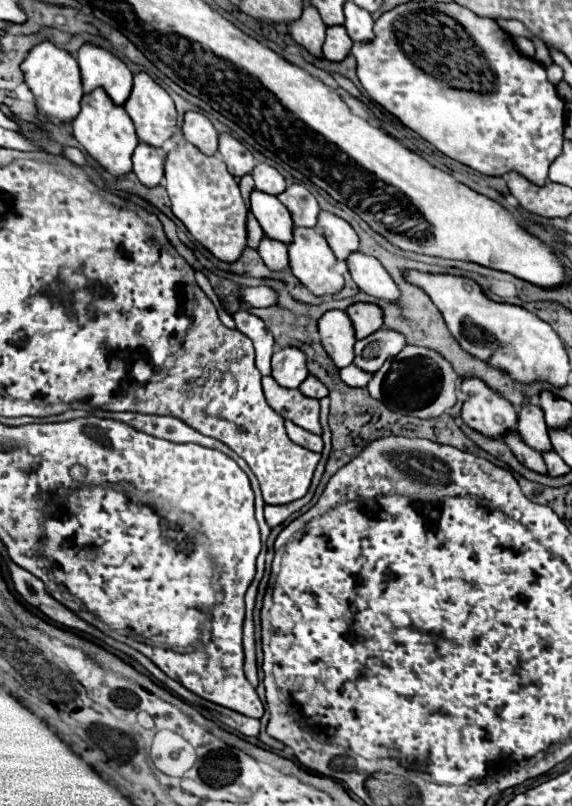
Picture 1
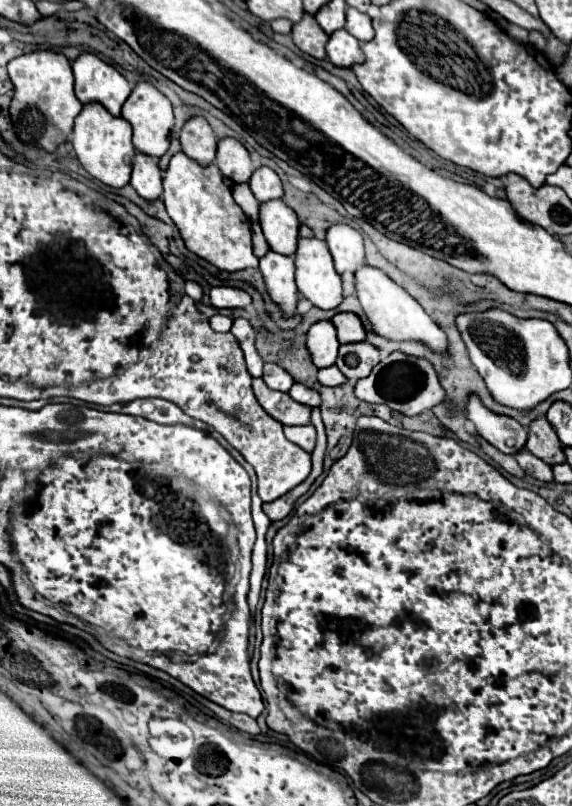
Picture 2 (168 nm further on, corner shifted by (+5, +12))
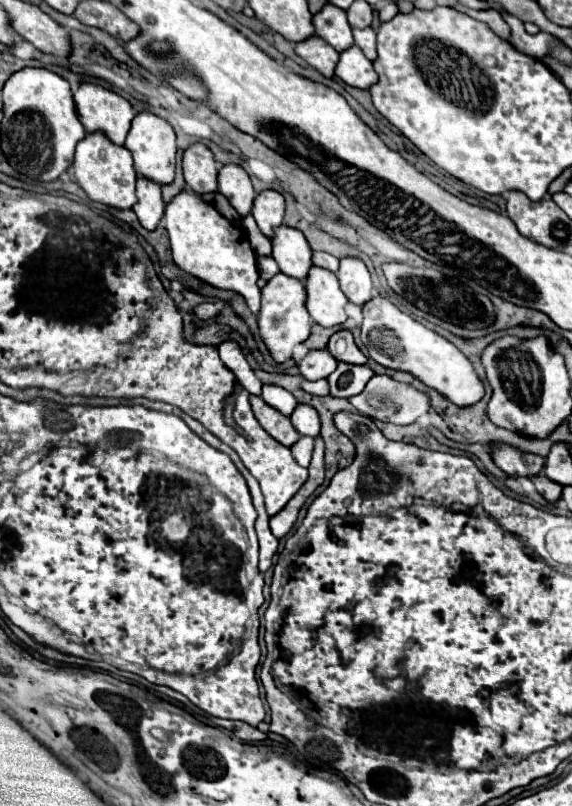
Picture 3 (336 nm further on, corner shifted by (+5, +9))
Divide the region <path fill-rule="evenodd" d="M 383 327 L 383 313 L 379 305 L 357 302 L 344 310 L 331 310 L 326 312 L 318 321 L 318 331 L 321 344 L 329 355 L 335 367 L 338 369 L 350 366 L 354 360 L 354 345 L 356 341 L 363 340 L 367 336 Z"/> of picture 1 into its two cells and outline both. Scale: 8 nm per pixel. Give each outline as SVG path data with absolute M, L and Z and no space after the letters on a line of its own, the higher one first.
M357 302L346 308L346 314L353 324L356 341L363 340L367 336L383 327L383 313L379 305Z
M344 310L326 312L318 321L321 344L338 369L350 366L356 344L353 324Z

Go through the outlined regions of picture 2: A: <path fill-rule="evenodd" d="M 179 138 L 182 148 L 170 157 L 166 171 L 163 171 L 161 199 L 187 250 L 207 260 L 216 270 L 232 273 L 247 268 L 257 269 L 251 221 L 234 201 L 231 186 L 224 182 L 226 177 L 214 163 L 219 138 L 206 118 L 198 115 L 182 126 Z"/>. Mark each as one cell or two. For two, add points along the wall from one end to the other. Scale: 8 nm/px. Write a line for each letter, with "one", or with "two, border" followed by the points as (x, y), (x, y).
A: two, border (181, 150), (200, 163), (213, 162)

